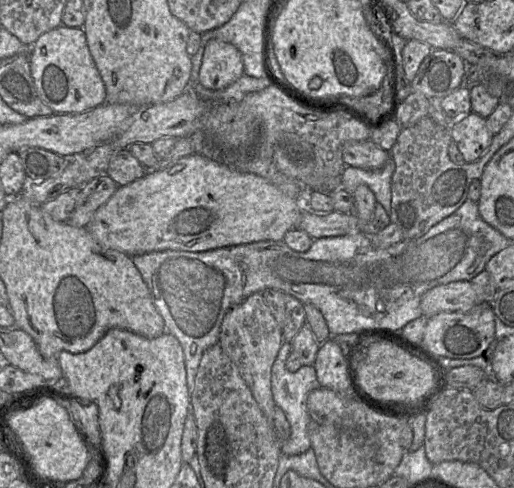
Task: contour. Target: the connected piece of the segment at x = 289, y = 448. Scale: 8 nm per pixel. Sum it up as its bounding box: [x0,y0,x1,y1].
[271,341,320,455]

